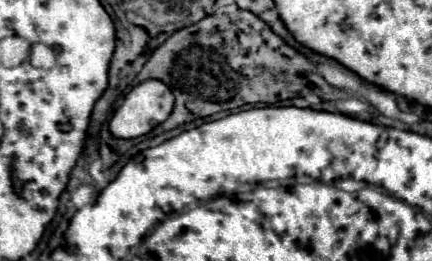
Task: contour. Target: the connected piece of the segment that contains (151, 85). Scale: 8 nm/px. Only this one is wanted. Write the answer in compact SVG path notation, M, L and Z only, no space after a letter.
M146 80L134 86L110 120L116 138L138 138L162 124L174 106L174 94L160 80Z

